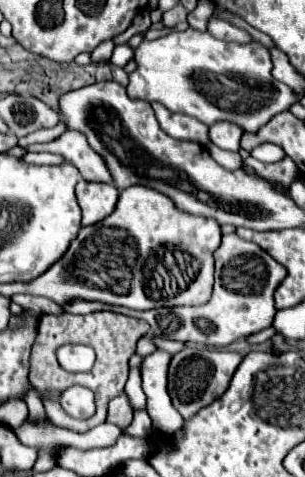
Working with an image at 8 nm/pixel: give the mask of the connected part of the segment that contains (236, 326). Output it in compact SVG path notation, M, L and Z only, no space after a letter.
M236 234L222 236L220 248L214 252L216 256L216 272L214 272L214 292L212 298L202 306L180 306L180 308L154 308L146 312L112 308L106 304L94 306L94 302L72 302L66 304L64 310L72 314L92 314L102 310L114 310L118 314L134 316L138 320L146 320L150 330L158 338L178 340L178 342L196 342L204 346L228 346L238 338L246 338L256 334L272 324L276 314L274 308L274 290L286 278L286 268L280 266L268 252L264 252L258 244L246 242Z

